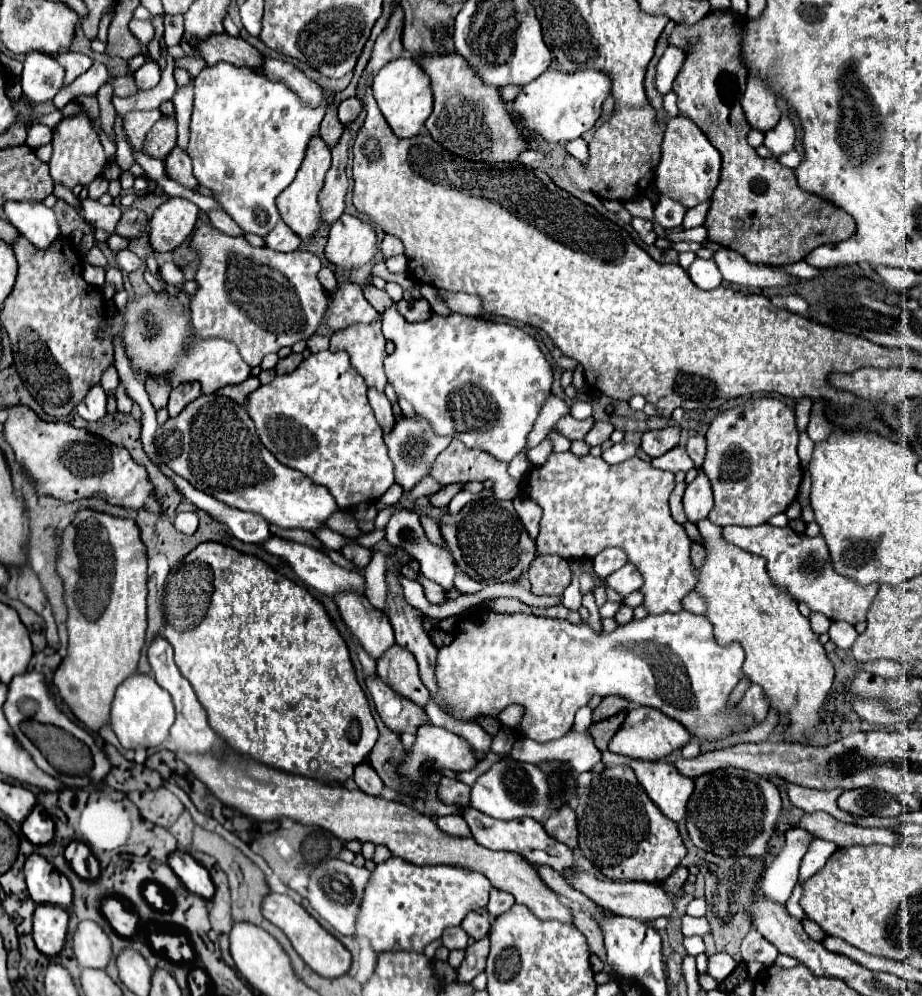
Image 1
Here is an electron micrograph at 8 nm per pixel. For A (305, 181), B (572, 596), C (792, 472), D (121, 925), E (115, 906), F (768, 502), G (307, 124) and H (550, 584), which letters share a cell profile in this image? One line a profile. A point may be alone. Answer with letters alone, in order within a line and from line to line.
A
B
C F
D E
G
H

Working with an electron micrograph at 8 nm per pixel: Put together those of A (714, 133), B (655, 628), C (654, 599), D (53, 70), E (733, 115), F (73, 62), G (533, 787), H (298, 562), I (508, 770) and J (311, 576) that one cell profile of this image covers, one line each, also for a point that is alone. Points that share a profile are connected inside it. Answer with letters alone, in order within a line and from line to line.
A E
B
C
D
F
G I
H J

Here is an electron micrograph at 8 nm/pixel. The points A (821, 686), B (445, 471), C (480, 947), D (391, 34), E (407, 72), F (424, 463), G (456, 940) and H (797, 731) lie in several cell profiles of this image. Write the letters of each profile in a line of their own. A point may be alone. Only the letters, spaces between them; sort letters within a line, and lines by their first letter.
A H
B
C
D
E
F
G

